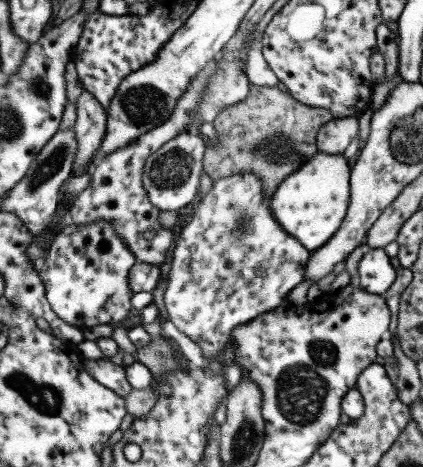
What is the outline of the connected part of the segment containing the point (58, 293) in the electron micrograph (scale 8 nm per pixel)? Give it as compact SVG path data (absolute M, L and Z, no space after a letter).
M96 219L86 225L66 225L48 247L48 257L39 275L45 286L46 299L56 316L66 324L86 331L102 324L114 326L128 318L133 310L128 272L138 262L112 223Z

